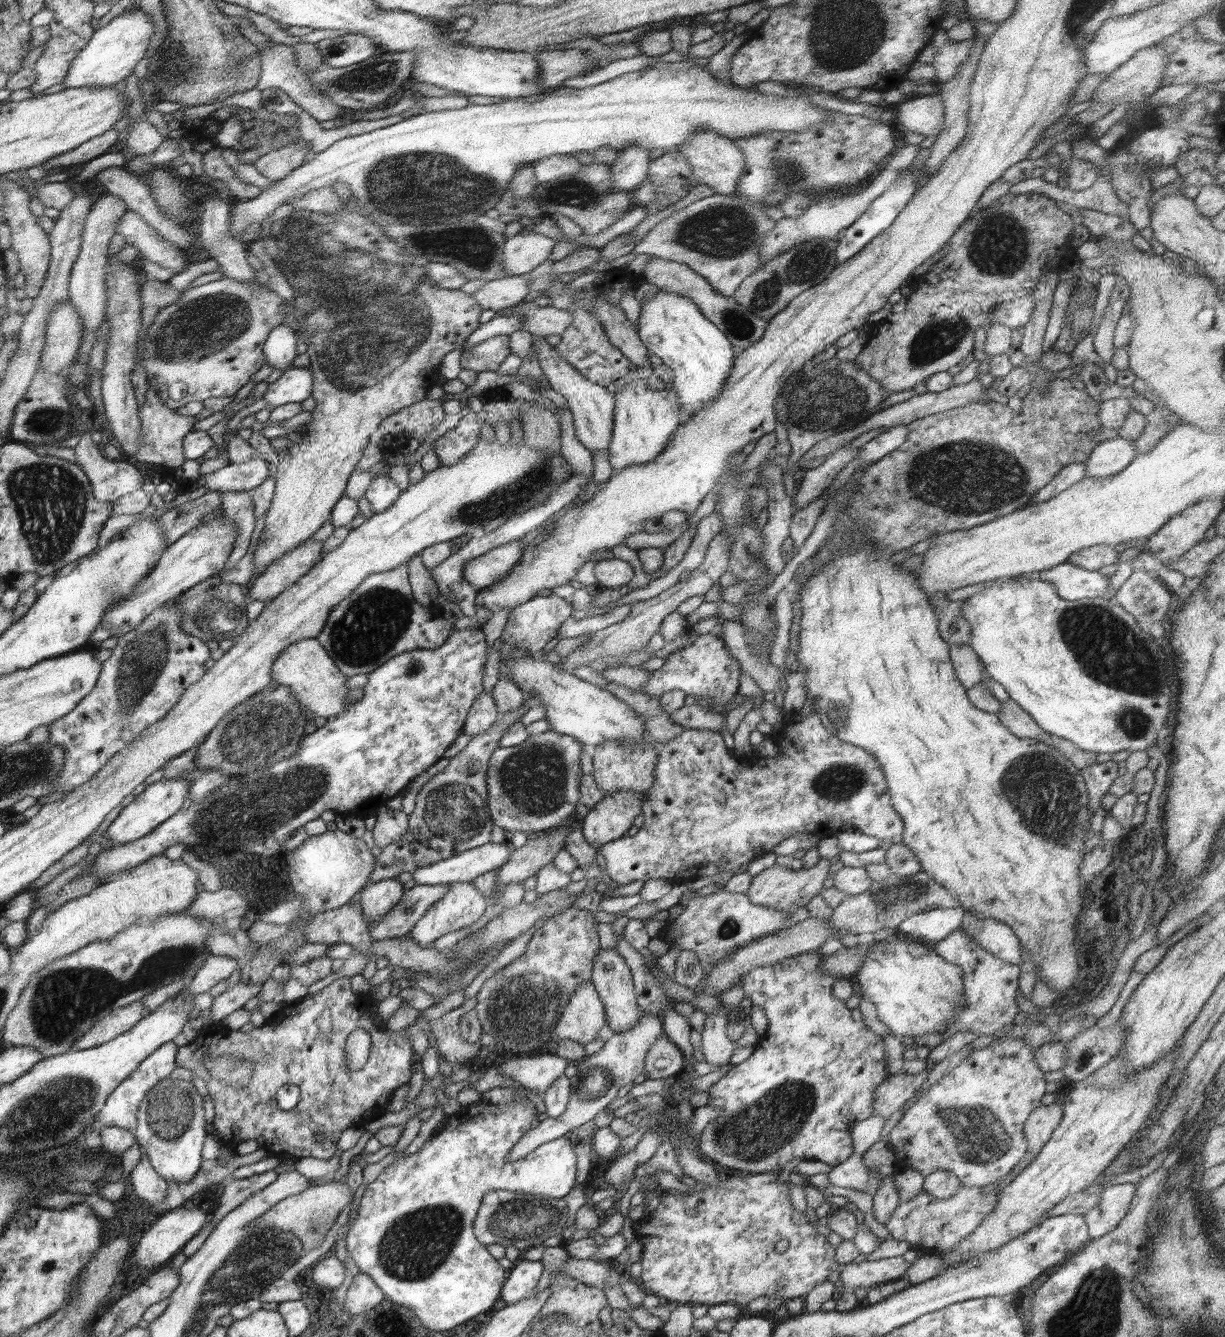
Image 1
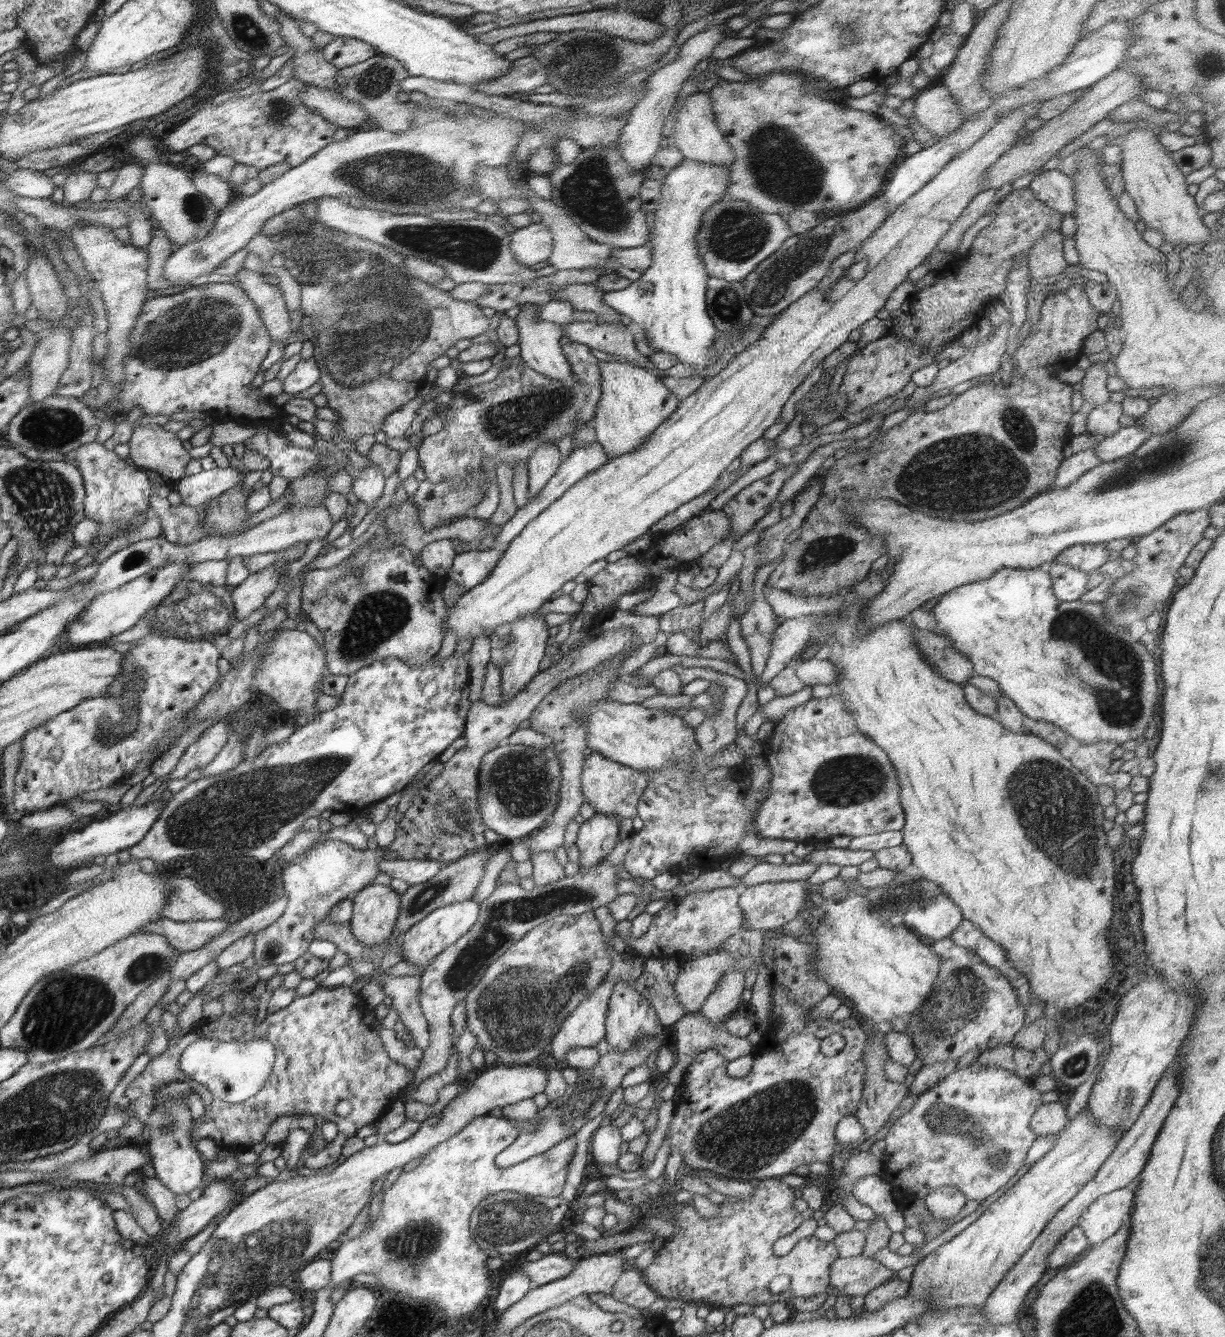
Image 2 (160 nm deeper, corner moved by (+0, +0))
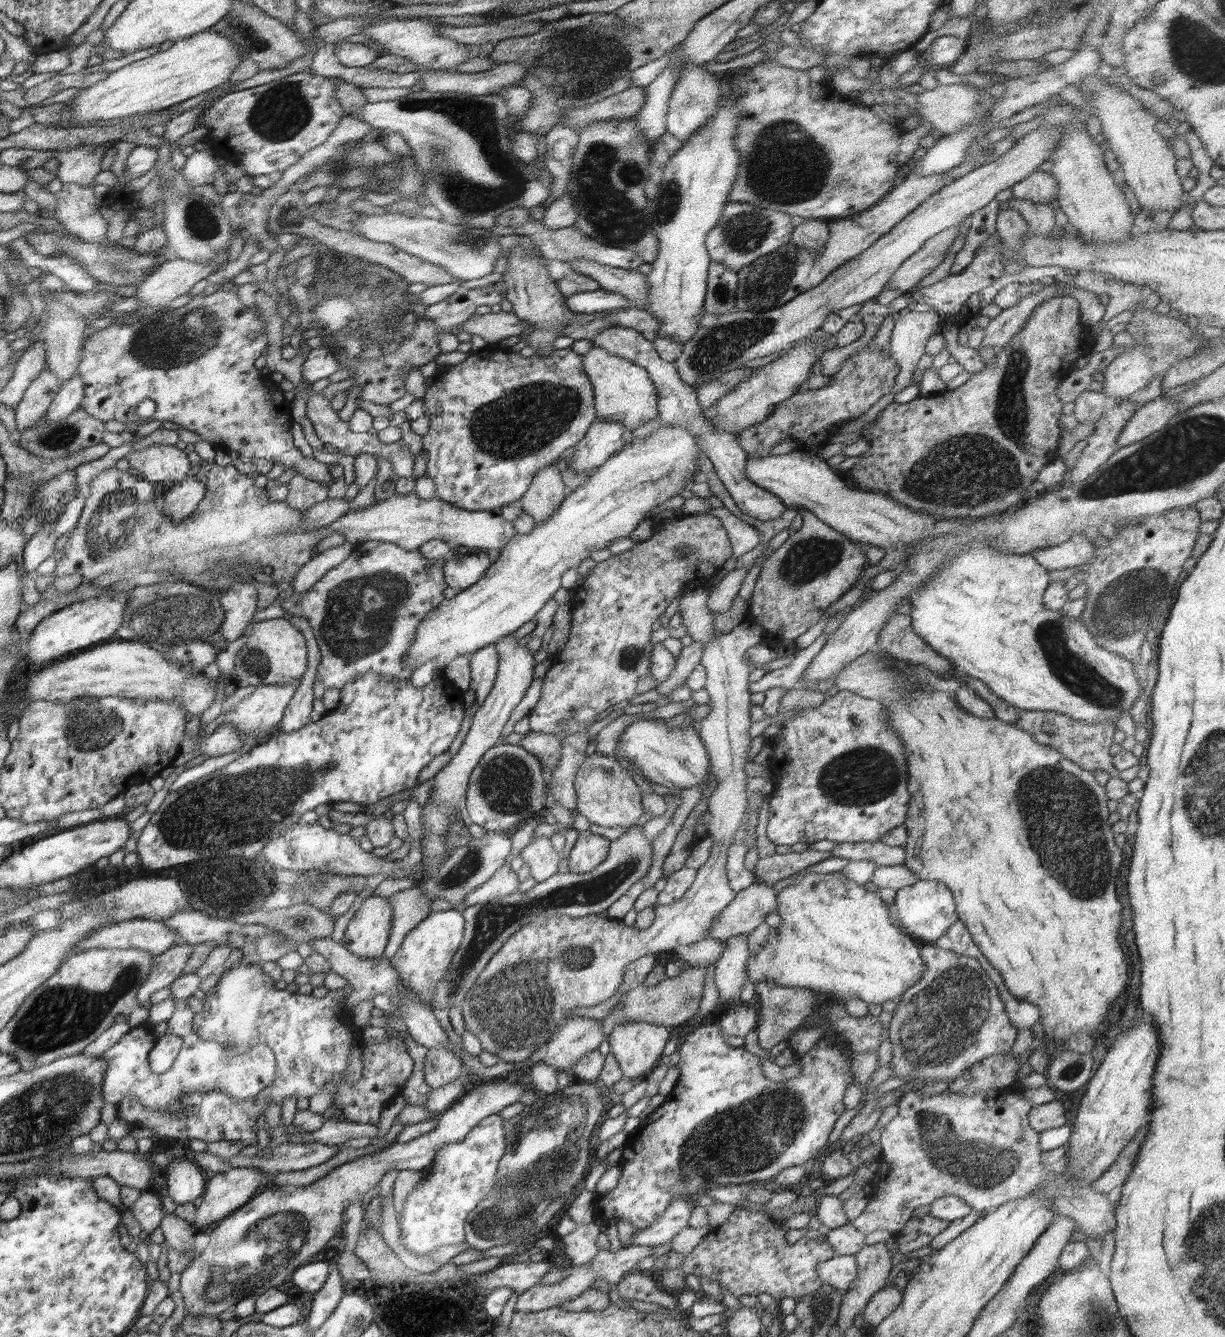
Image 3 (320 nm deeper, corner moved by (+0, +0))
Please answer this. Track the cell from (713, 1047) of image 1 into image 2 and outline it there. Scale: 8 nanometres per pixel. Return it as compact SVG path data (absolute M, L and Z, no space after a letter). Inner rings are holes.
M730 969L718 981L717 987L708 995L701 1011L714 1026L725 1026L732 1012L742 1004L741 996L744 990L744 973L738 969Z

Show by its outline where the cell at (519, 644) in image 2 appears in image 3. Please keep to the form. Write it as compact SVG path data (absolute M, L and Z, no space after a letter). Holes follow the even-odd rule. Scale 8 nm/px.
M508 635L494 644L499 654L499 667L492 691L488 694L486 701L482 702L482 706L479 706L479 709L473 714L472 725L458 753L452 755L447 765L430 780L433 786L431 799L429 805L421 807L421 823L428 831L421 842L423 860L418 866L419 871L424 872L423 879L432 878L448 859L448 854L445 852L445 839L448 829L450 829L450 822L453 822L457 810L459 810L458 819L463 819L467 826L470 824L470 818L463 805L465 797L468 796L473 770L477 768L477 764L485 753L501 743L502 728L510 718L510 712L518 706L534 680L534 667L536 666L534 652L528 651L526 644L519 644L518 640L516 637Z

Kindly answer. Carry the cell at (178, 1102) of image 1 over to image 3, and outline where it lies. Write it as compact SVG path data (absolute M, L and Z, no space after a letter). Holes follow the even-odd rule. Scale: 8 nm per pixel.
M175 1155L175 1159L161 1172L166 1179L168 1196L177 1204L194 1202L204 1193L206 1178L198 1165L186 1156Z

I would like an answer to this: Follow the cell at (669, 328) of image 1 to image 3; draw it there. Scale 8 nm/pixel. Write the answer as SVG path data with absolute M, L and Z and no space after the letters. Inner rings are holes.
M740 70L722 82L718 112L662 166L664 176L658 184L660 190L649 208L651 225L659 240L658 254L649 275L646 275L649 297L643 306L630 306L621 294L599 288L566 297L565 305L572 312L592 314L612 308L636 307L651 312L661 320L658 337L672 337L684 344L696 334L699 329L697 318L704 309L707 270L712 261L705 238L720 221L739 173L741 158L740 152L734 148L734 137L741 118L736 98L730 91L742 77L746 77L746 70Z

